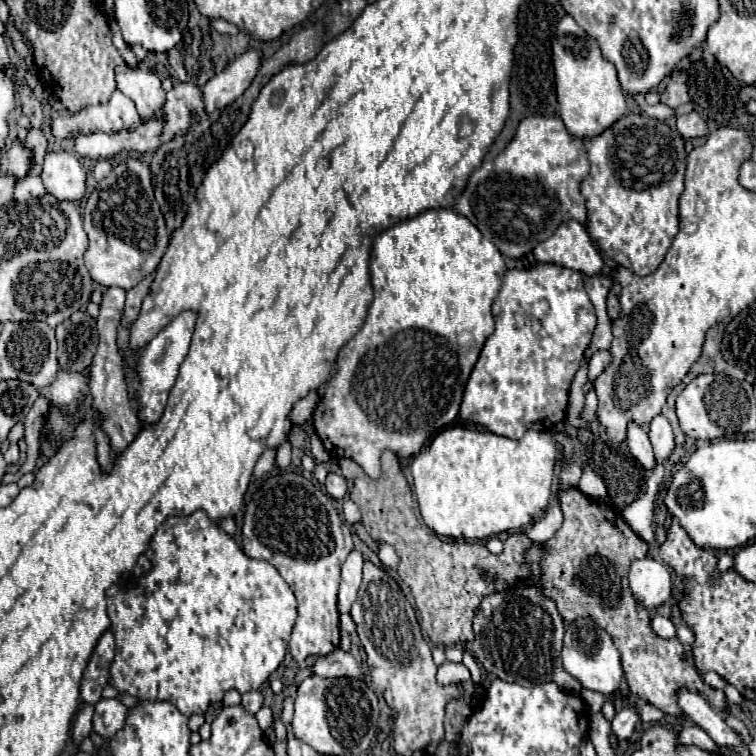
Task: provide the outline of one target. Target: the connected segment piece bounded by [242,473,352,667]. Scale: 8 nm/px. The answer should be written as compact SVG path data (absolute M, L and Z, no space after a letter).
M278 473L268 477L258 491L254 493L252 501L244 513L242 525L242 549L250 559L268 561L278 569L282 579L290 585L292 593L298 601L298 619L292 627L290 635L290 653L298 661L300 667L306 667L306 657L324 657L332 653L340 645L340 629L338 629L338 609L336 609L336 595L340 587L340 567L346 561L348 553L352 551L350 533L346 533L344 521L340 519L338 511L332 505L332 497L324 495L320 487L316 487L310 479L298 473Z

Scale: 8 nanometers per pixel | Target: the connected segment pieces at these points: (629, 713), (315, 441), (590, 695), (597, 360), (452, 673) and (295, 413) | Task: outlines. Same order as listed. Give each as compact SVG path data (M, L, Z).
M624 707L616 713L616 717L612 719L612 733L616 735L618 741L624 741L624 739L630 739L630 735L634 733L634 727L638 723L638 713L634 707Z
M312 429L310 434L310 443L311 443L311 453L313 458L319 462L325 462L329 460L329 454L328 451L323 446L323 443L321 442L320 438L316 434L315 430Z
M582 691L582 699L584 699L586 707L594 713L594 711L600 711L600 709L602 709L602 703L604 703L606 699L614 699L614 697L612 697L612 695L604 697L604 695L598 695L598 693L594 693L594 691Z
M598 351L598 353L592 357L592 361L590 361L590 371L588 371L590 381L594 381L594 379L602 373L602 369L606 369L606 367L610 365L610 359L612 359L610 351Z
M446 661L438 667L438 683L442 685L460 685L470 679L470 671L464 663L452 663Z
M310 391L306 399L300 399L294 409L292 409L292 421L294 423L304 423L308 419L312 419L312 413L314 413L314 407L318 403L318 393L316 391Z

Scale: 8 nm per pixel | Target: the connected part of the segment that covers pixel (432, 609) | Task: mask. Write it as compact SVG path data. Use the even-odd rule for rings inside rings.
M384 451L380 479L370 479L352 459L340 459L338 465L344 477L354 479L350 499L358 503L362 525L370 537L378 543L388 543L398 551L398 575L412 591L422 634L424 636L424 631L428 631L432 643L444 647L470 643L474 639L472 619L480 601L486 595L512 587L514 583L532 579L526 563L526 549L534 543L524 533L510 535L504 551L492 555L482 543L466 543L464 539L446 541L424 527L414 513L412 489L392 451Z

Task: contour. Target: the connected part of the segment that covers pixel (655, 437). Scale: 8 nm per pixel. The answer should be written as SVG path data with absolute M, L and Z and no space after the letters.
M656 415L650 423L650 441L654 445L656 461L662 463L674 451L674 435L668 419L664 415Z

